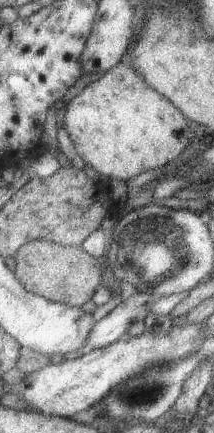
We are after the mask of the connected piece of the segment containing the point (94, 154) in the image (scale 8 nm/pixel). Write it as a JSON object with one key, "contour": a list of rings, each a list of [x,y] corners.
{"contour":[[[126,61],[107,71],[98,80],[90,82],[74,96],[67,106],[64,123],[78,155],[86,165],[95,167],[109,179],[124,181],[170,163],[182,154],[193,139],[190,123],[186,123],[184,113],[172,101],[168,101],[168,97],[152,89],[152,85],[148,85],[146,79]]]}

